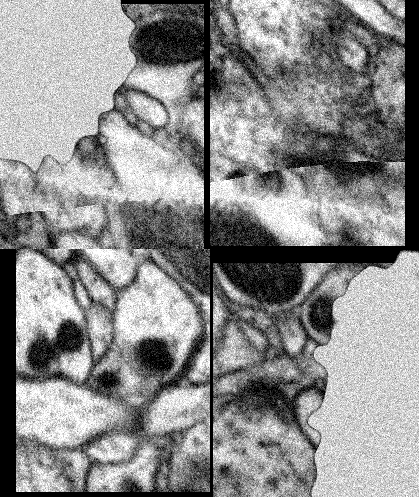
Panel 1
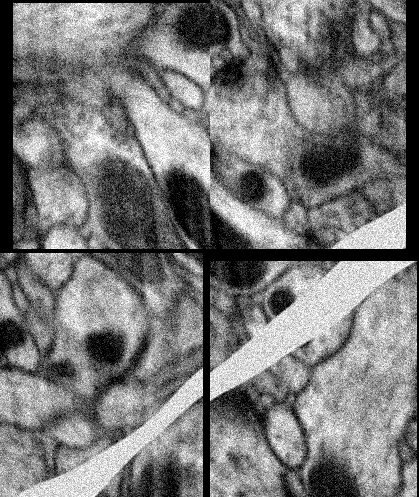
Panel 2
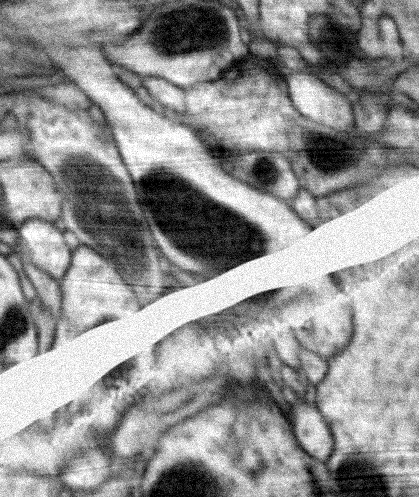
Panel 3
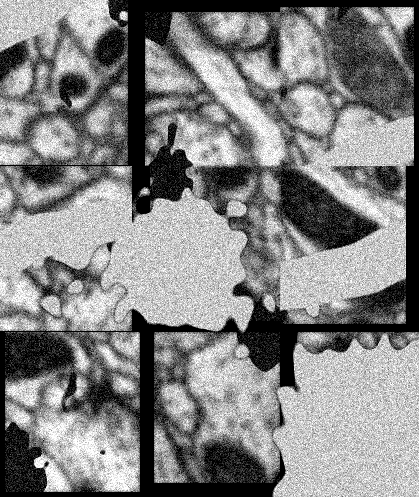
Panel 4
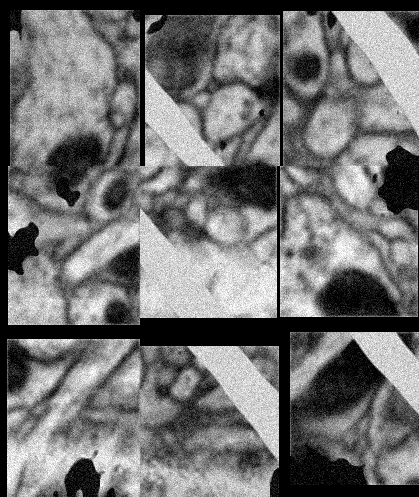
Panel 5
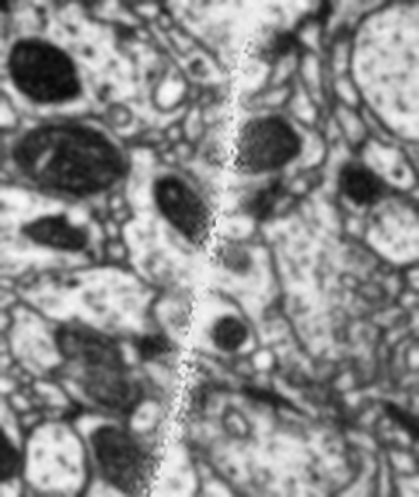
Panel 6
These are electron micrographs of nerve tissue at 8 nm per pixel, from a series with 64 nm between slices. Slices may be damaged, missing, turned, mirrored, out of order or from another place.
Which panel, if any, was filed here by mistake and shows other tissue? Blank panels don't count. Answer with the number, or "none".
6

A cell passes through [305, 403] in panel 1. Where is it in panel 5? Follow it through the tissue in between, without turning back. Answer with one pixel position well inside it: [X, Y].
[122, 105]

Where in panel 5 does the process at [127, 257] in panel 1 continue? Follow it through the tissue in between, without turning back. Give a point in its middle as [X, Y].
[232, 109]

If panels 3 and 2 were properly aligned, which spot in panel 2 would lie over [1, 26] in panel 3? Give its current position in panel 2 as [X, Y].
[17, 19]

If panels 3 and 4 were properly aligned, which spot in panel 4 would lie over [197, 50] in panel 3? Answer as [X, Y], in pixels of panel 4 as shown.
[43, 375]

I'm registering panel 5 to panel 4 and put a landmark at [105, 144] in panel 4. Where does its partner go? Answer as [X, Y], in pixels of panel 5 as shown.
[410, 279]

